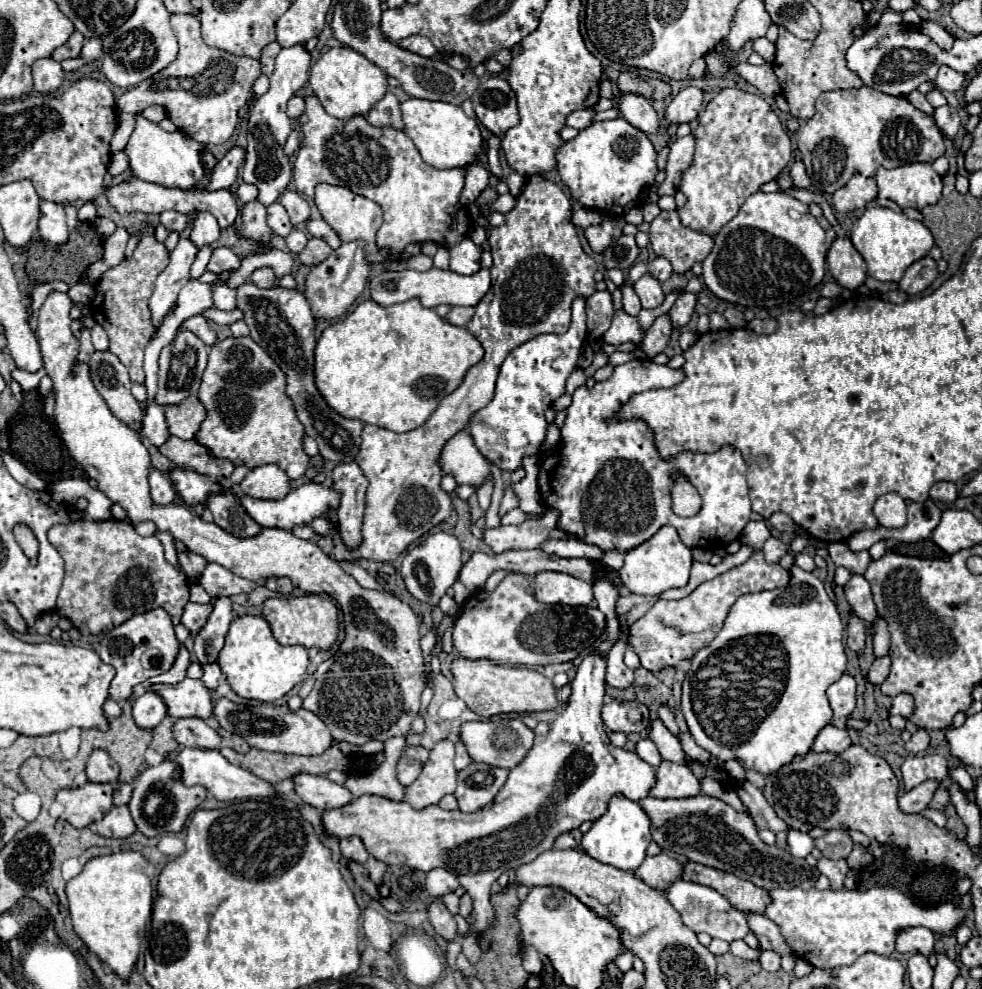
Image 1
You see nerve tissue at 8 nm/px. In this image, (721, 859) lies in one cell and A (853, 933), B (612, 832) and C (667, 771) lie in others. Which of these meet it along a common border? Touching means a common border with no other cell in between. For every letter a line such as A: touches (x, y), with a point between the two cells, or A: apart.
A: touches (792, 888)
B: touches (648, 819)
C: touches (674, 798)

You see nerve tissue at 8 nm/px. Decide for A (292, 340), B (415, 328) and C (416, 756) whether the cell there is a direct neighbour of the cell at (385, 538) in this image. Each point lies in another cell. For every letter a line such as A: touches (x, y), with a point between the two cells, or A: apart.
A: touches (360, 442)
B: touches (444, 396)
C: apart

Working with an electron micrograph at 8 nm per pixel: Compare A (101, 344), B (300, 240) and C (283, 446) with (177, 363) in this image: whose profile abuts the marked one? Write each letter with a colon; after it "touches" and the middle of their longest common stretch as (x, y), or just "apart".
A: apart
B: apart
C: touches (203, 371)

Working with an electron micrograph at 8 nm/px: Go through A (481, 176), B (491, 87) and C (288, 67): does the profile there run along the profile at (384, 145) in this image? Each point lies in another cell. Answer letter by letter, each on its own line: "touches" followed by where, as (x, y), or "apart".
A: touches (461, 190)
B: apart
C: touches (292, 170)

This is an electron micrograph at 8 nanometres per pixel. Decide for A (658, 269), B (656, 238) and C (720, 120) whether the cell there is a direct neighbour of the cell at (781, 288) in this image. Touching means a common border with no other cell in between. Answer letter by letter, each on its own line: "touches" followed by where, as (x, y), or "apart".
A: apart
B: touches (709, 251)
C: touches (736, 214)

